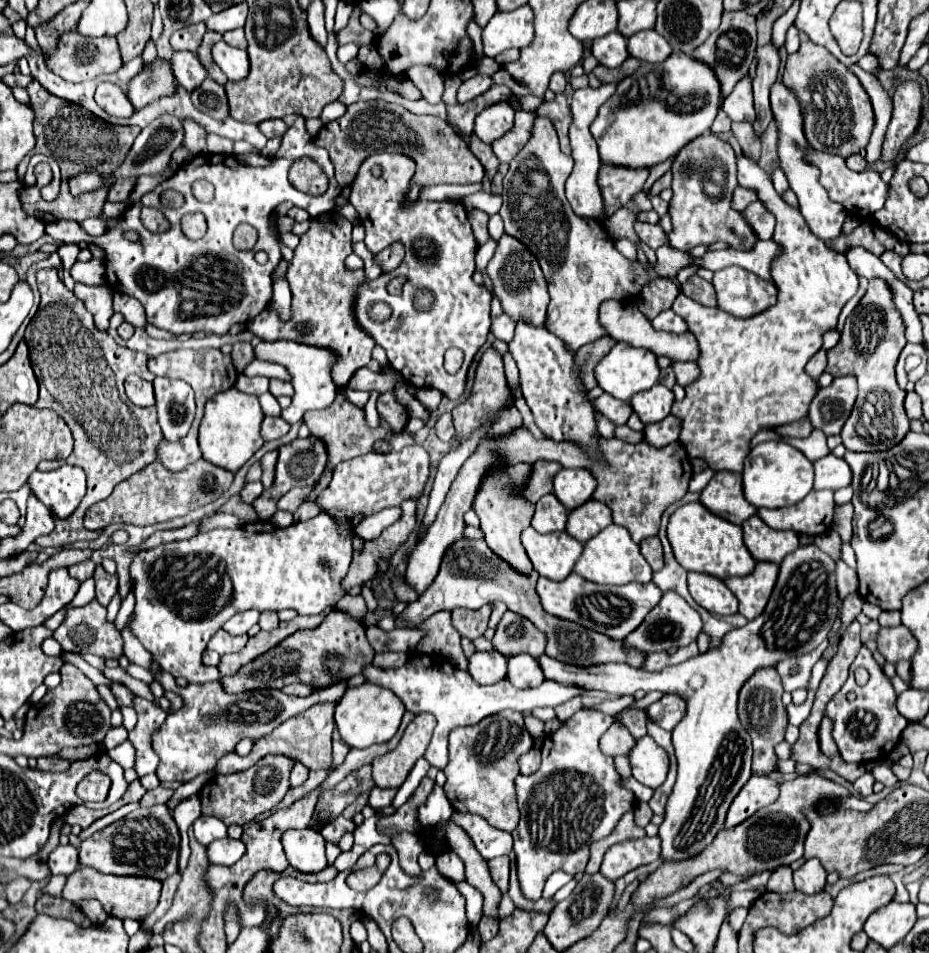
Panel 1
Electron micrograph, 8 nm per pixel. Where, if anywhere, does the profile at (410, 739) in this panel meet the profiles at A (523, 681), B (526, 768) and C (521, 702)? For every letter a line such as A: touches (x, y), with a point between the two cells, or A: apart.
A: apart
B: apart
C: touches (433, 730)

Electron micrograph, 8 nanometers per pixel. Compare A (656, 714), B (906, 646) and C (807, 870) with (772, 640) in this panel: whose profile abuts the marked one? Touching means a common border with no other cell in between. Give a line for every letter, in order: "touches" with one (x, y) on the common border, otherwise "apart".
A: touches (686, 707)
B: apart
C: apart

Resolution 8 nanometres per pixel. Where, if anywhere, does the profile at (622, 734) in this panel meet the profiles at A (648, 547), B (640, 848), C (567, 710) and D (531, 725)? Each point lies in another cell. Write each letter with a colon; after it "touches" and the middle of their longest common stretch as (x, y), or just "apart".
A: apart
B: apart
C: apart
D: apart

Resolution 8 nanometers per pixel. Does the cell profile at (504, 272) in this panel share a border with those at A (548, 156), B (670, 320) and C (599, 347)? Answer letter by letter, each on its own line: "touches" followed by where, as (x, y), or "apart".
A: touches (540, 268)
B: apart
C: apart

